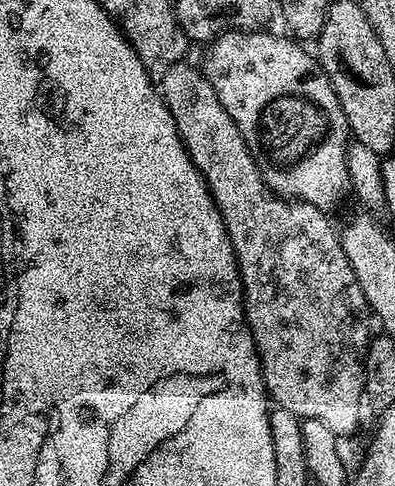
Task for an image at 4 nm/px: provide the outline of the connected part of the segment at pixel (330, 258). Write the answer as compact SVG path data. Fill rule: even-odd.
M188 60L179 62L167 75L159 78L159 92L165 101L167 111L171 111L171 119L175 119L175 127L181 136L183 147L187 151L189 161L195 163L195 167L201 172L201 178L207 183L209 193L217 204L219 215L225 224L227 235L231 239L233 254L237 256L237 269L241 273L240 286L243 290L243 300L245 303L245 318L249 324L249 329L253 333L253 342L257 348L257 354L261 360L261 380L265 383L265 392L269 394L272 404L278 409L291 411L297 417L304 420L319 420L324 426L329 427L338 438L349 437L357 429L357 424L361 421L361 399L366 396L365 391L365 356L371 340L369 325L365 322L367 317L367 302L359 283L355 279L355 271L347 259L347 255L341 246L341 238L338 230L333 230L333 225L328 221L326 214L313 205L308 205L305 201L288 201L285 199L275 199L268 185L261 178L261 172L257 166L257 160L253 158L252 151L247 147L243 135L239 135L239 127L227 115L223 103L215 95L211 83L207 80L204 72L193 65L189 65Z

